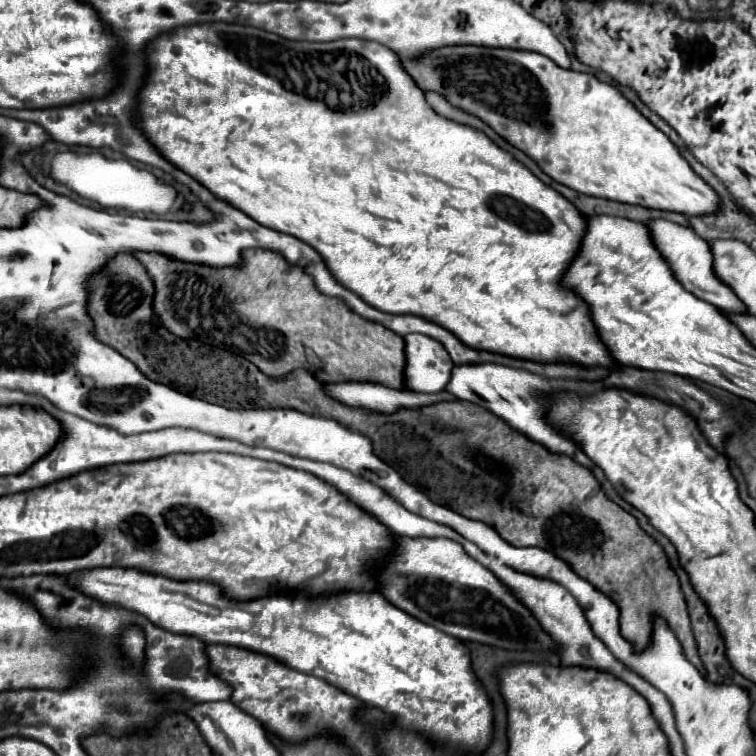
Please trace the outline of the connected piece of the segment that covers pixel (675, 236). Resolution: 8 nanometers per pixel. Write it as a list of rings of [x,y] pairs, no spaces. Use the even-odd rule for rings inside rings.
[[[655,221],[649,225],[651,231],[655,231],[655,243],[659,243],[659,251],[663,251],[663,255],[667,255],[667,259],[671,259],[671,267],[675,267],[675,277],[679,279],[679,283],[683,283],[683,287],[687,291],[691,291],[695,297],[715,305],[719,311],[725,311],[727,315],[747,315],[747,307],[743,305],[743,301],[735,295],[735,291],[723,283],[713,269],[713,253],[707,241],[699,239],[699,235],[687,227],[679,227],[675,223],[669,221]]]

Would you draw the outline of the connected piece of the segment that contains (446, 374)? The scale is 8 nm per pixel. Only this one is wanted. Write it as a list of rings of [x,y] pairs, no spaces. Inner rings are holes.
[[[411,333],[407,341],[407,389],[419,393],[443,391],[451,377],[451,357],[439,341]]]

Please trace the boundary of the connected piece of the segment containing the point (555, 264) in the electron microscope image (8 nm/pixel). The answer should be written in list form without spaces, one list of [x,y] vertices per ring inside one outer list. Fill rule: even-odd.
[[[205,23],[161,35],[157,41],[153,41],[153,45],[149,45],[147,57],[151,73],[147,85],[139,93],[139,99],[143,99],[143,127],[147,127],[147,137],[153,141],[153,145],[163,151],[163,155],[173,165],[179,165],[191,177],[199,179],[199,183],[203,183],[217,197],[227,199],[233,207],[239,207],[239,211],[247,211],[247,215],[251,215],[251,219],[255,219],[257,223],[311,243],[311,247],[315,247],[315,251],[319,251],[319,255],[327,263],[331,275],[371,307],[391,315],[423,317],[431,323],[441,325],[443,329],[453,333],[463,345],[477,351],[485,351],[481,349],[483,331],[477,331],[477,323],[497,323],[501,335],[505,329],[505,341],[493,343],[497,347],[501,345],[501,351],[497,349],[499,355],[537,363],[569,363],[587,369],[619,367],[609,347],[601,341],[587,303],[583,303],[573,289],[567,289],[563,285],[563,277],[569,271],[571,263],[577,259],[582,239],[587,233],[587,217],[567,197],[537,179],[511,153],[499,149],[483,131],[437,115],[427,103],[421,87],[411,75],[407,75],[401,59],[389,47],[365,39],[339,39],[335,43],[299,43],[283,39],[279,35],[271,35],[267,31],[259,31],[255,27]]]

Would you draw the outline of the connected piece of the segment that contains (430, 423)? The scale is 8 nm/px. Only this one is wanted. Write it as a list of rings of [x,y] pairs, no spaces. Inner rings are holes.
[[[445,401],[421,409],[401,409],[395,415],[367,415],[365,411],[347,409],[343,411],[343,423],[353,431],[365,433],[373,441],[377,457],[389,463],[407,483],[423,491],[431,501],[453,509],[455,513],[493,525],[507,543],[515,547],[541,547],[553,555],[571,563],[571,567],[591,581],[599,591],[609,595],[621,609],[621,635],[633,643],[635,651],[645,651],[651,645],[653,619],[661,617],[669,629],[675,633],[677,641],[683,647],[685,657],[707,677],[703,663],[697,653],[697,641],[691,629],[691,619],[687,613],[687,603],[679,589],[679,579],[673,569],[667,565],[665,553],[659,545],[637,525],[637,519],[621,509],[617,503],[607,499],[599,487],[593,473],[579,465],[569,455],[551,453],[541,443],[531,441],[527,435],[511,429],[501,417],[493,415],[481,405],[471,401]],[[483,453],[503,467],[509,467],[509,477],[491,477],[481,471],[473,457]],[[507,479],[507,489],[501,493],[501,483]]]

